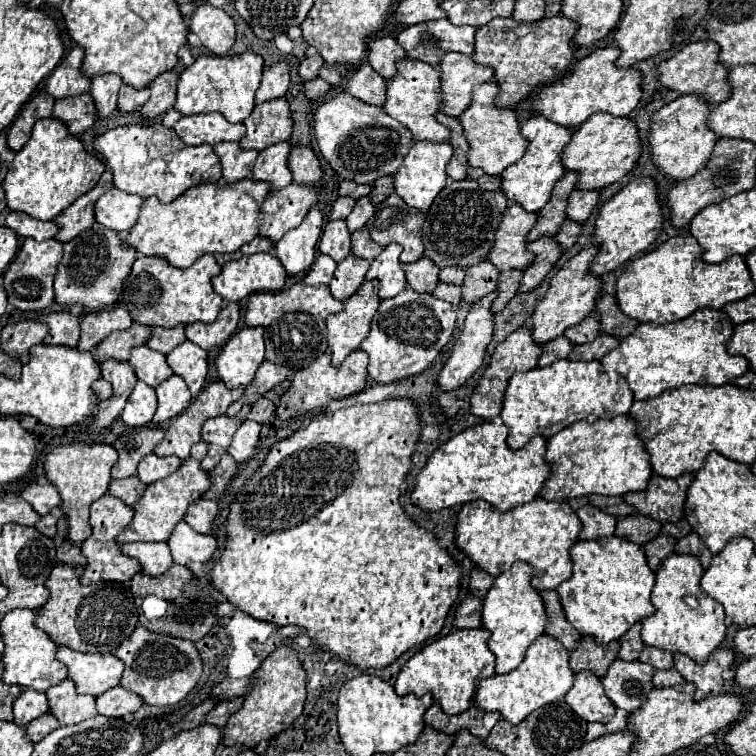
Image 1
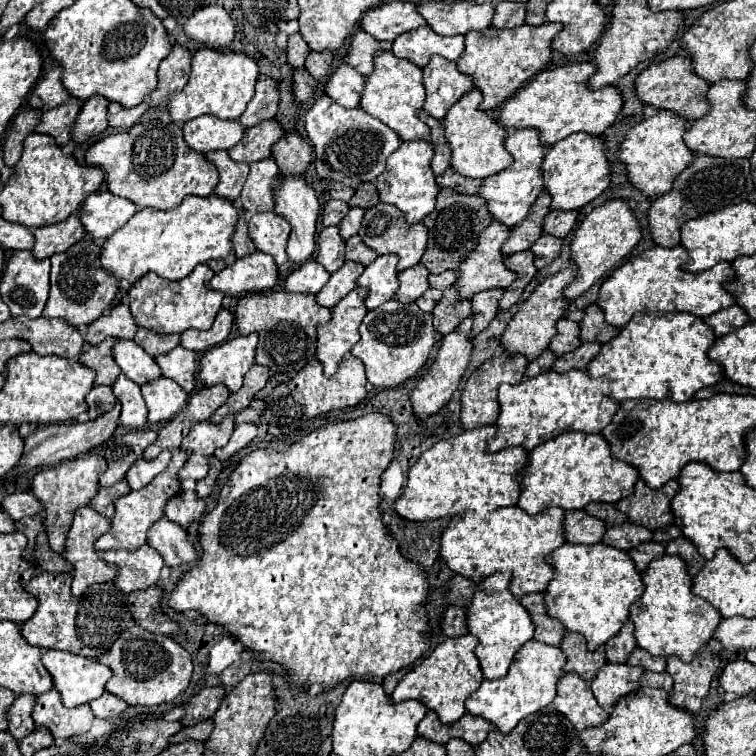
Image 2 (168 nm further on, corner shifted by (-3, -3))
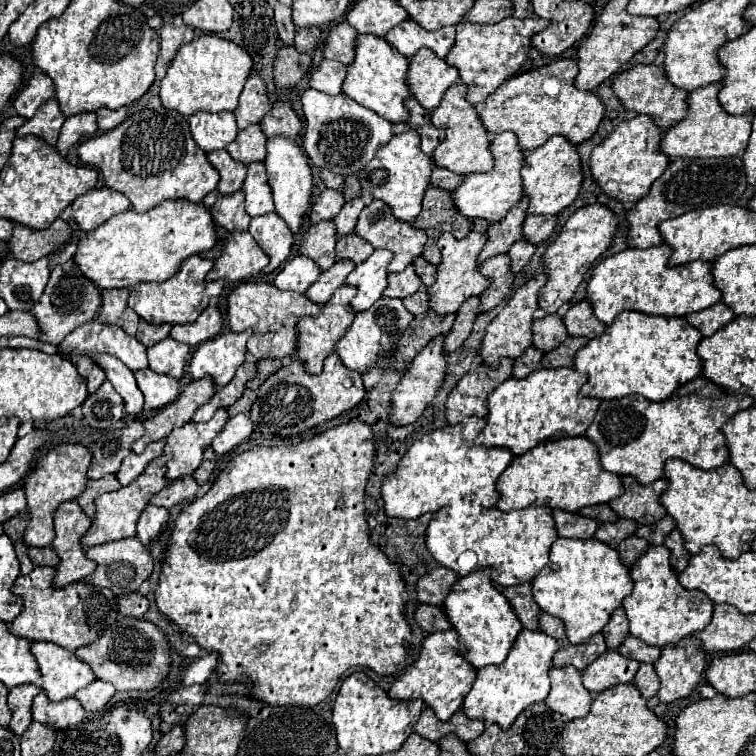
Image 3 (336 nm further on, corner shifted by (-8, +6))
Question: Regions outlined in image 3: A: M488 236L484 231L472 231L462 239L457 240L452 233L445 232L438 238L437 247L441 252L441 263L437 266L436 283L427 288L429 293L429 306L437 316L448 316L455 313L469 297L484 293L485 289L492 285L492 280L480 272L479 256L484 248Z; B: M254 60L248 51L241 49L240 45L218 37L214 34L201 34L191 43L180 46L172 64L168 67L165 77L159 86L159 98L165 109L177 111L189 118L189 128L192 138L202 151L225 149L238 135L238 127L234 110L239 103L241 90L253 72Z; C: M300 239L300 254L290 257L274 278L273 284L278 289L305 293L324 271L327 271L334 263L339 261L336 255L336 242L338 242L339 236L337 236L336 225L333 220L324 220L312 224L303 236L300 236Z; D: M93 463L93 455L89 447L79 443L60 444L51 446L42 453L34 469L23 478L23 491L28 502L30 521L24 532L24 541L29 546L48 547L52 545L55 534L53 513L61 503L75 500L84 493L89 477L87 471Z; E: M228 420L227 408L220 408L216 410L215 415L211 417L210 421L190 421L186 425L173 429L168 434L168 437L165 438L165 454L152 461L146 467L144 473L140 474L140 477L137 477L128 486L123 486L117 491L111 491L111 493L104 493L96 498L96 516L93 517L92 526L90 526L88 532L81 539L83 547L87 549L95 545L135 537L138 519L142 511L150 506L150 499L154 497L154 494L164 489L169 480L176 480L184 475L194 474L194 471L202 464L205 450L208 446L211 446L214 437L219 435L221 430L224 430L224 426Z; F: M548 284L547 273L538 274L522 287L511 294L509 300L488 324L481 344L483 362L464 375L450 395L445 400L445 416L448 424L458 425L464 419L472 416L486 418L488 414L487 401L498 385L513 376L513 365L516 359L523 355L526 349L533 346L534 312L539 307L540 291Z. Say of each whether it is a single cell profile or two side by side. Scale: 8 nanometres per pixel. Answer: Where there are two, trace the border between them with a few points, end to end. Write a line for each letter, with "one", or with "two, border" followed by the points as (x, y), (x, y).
A: one
B: two, border (233, 112), (231, 110), (215, 112), (198, 110), (188, 117)
C: two, border (300, 255), (309, 256), (323, 271)
D: one
E: two, border (165, 454), (169, 455), (165, 465), (165, 477), (168, 480)
F: two, border (515, 359), (505, 357), (494, 368), (483, 361)

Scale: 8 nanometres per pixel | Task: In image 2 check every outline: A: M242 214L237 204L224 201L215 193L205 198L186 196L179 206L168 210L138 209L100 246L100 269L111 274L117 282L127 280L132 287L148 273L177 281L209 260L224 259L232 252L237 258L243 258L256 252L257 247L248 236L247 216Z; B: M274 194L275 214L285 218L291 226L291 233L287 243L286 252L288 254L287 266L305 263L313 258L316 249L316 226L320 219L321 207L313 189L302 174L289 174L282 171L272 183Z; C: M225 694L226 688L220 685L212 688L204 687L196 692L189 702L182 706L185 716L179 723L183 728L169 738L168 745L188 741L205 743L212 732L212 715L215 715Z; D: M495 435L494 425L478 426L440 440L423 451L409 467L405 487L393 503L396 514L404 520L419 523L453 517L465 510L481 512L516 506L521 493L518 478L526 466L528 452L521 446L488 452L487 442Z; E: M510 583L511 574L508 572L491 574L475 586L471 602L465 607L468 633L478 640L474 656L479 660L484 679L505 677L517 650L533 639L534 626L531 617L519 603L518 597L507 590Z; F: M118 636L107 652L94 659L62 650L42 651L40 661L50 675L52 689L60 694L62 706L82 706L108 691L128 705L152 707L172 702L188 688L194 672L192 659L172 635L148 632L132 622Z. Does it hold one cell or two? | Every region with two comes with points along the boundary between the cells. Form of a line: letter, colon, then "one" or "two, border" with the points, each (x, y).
A: two, border (242, 215), (235, 222), (230, 238), (232, 251)
B: one
C: two, border (211, 719), (204, 719), (183, 727)
D: one
E: one
F: two, border (93, 659), (101, 662), (110, 670), (111, 674), (104, 684), (106, 690)

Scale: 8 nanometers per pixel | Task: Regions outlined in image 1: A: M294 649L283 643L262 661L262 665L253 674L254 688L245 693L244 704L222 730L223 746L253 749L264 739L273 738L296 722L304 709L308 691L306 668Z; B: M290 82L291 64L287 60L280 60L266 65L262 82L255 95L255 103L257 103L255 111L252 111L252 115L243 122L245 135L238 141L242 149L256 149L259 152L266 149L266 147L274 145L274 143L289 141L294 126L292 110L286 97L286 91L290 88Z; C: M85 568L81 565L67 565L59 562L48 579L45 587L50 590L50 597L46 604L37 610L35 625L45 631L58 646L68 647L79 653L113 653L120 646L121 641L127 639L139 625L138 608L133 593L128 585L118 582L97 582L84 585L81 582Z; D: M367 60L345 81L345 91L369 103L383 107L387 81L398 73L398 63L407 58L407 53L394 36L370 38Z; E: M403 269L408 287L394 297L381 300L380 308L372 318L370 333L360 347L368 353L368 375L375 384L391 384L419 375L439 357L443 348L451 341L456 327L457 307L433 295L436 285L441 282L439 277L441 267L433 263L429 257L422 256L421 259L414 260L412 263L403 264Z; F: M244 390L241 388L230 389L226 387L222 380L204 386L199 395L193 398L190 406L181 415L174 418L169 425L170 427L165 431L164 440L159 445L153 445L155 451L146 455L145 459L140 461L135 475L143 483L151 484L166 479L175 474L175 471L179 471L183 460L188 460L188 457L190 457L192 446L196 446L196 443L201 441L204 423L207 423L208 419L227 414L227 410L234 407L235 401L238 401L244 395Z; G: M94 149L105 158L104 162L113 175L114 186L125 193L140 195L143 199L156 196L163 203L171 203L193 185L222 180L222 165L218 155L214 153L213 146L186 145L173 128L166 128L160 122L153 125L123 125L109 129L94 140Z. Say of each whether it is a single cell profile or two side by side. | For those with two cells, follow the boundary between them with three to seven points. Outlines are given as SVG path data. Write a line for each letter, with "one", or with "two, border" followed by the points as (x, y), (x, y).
A: one
B: two, border (285, 96), (272, 98), (257, 104)
C: one
D: two, border (367, 60), (376, 70), (387, 80)
E: two, border (408, 287), (420, 292), (432, 292)
F: two, border (153, 453), (160, 456), (173, 454), (182, 460)
G: one

